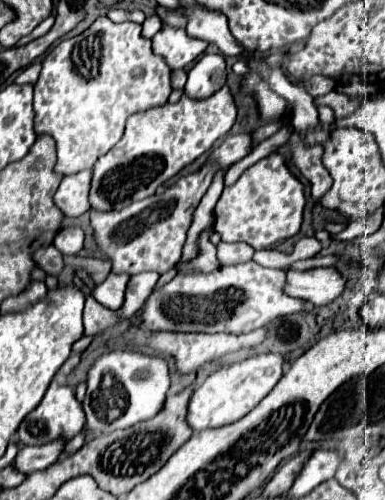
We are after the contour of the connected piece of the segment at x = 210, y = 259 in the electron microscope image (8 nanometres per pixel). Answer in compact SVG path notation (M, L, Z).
M203 230L197 238L197 256L191 258L189 262L179 262L177 264L177 274L183 272L213 272L221 264L217 260L217 248L209 240L209 232Z

